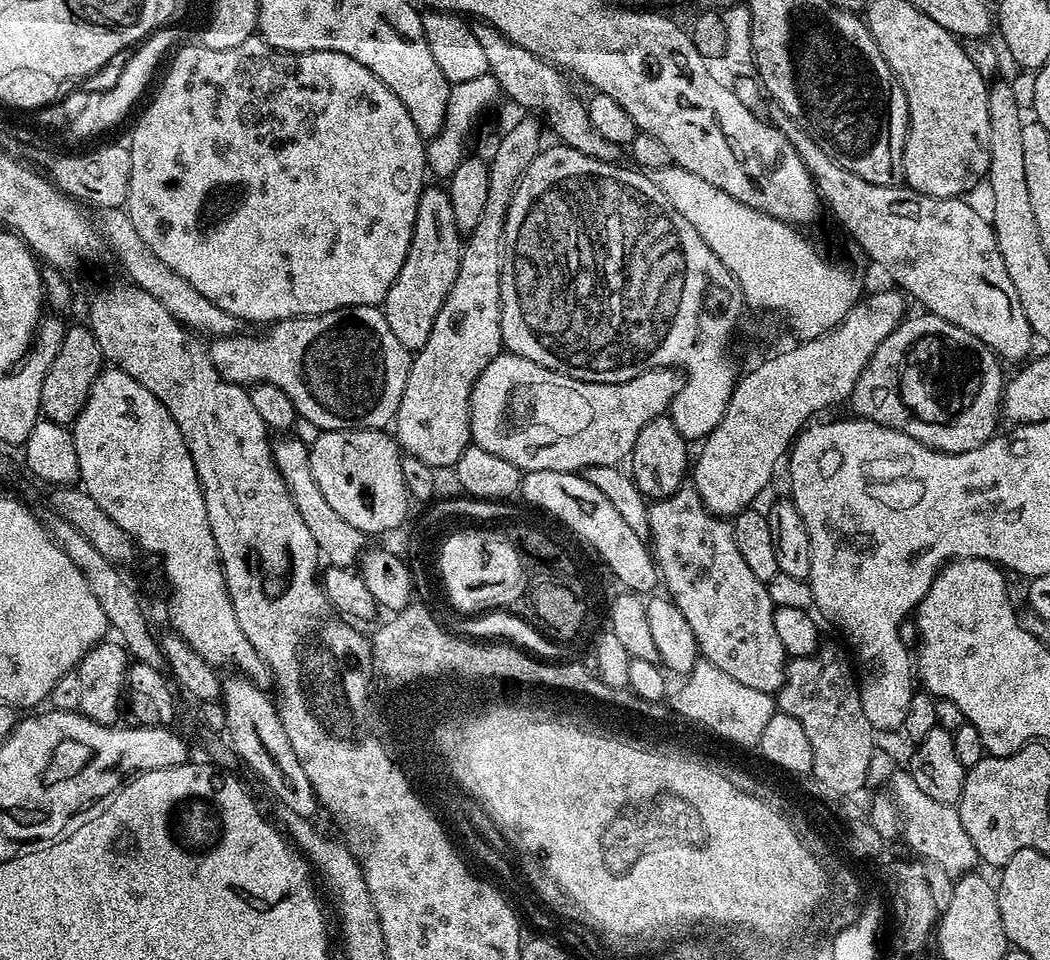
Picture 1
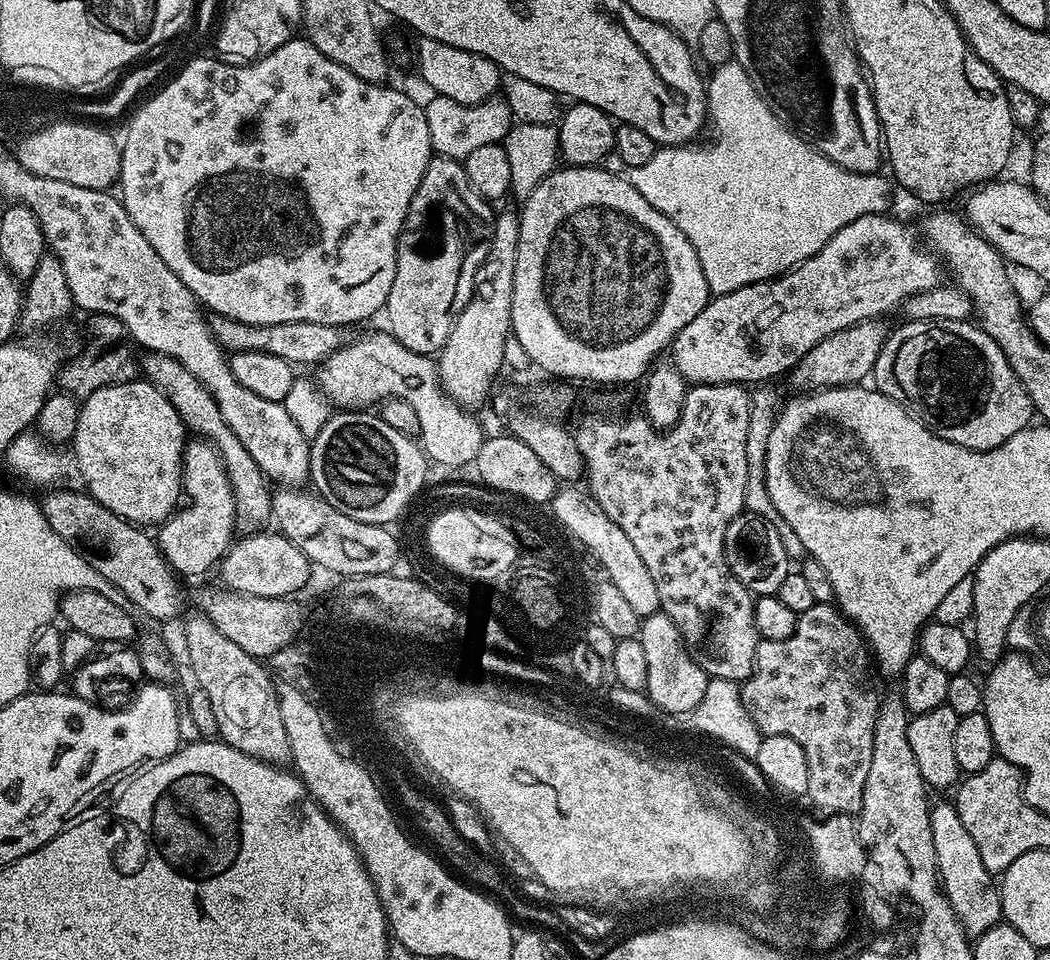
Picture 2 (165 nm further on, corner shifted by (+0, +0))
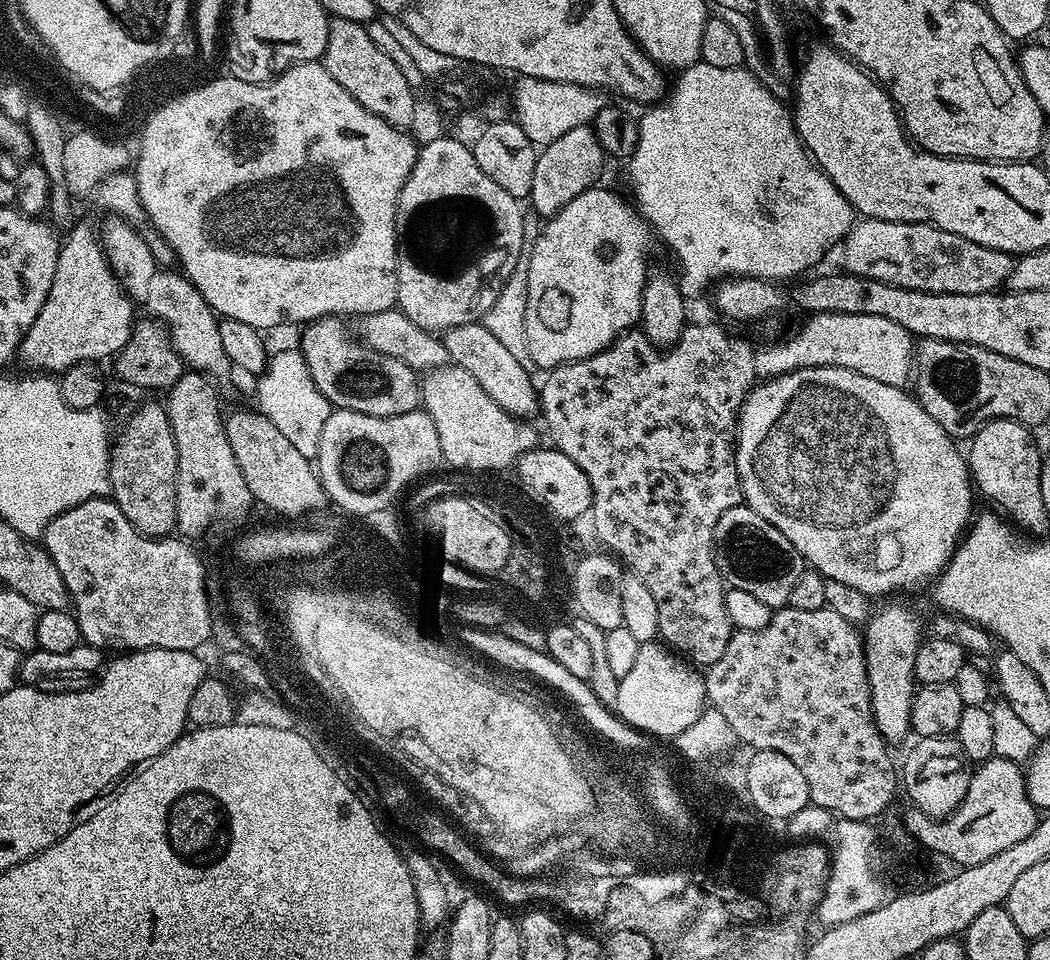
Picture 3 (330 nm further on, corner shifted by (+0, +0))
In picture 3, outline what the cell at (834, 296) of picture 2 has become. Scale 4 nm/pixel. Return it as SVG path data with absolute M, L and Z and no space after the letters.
M867 218L857 219L852 225L847 236L842 241L844 248L843 271L851 272L854 276L865 276L871 280L881 280L884 284L893 284L899 288L916 288L919 292L945 292L946 294L982 294L983 292L997 291L1005 285L1010 276L1010 270L1014 263L1014 257L1010 252L1002 250L990 250L990 246L978 246L978 242L970 242L970 238L958 238L958 234L950 234L941 228L935 228L933 224L911 224L910 222L886 222L885 220L869 220Z

